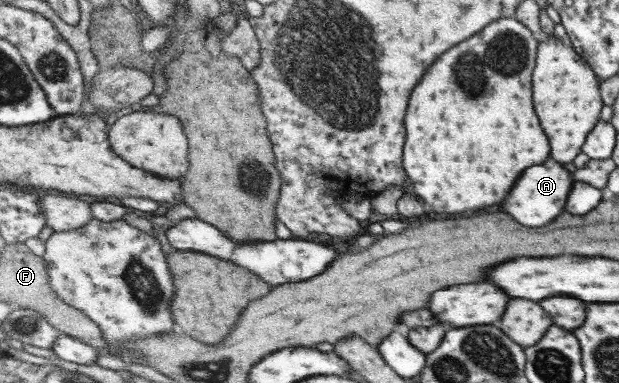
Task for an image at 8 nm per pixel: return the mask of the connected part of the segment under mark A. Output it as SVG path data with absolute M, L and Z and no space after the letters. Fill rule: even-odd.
M550 159L542 165L530 167L526 173L522 173L522 181L518 181L518 185L514 185L514 193L510 193L510 197L506 197L506 201L502 203L502 209L508 211L518 223L522 223L526 227L542 227L542 225L554 221L564 211L568 195L570 195L570 191L573 191L575 184L572 173L568 169L564 169L560 163Z

